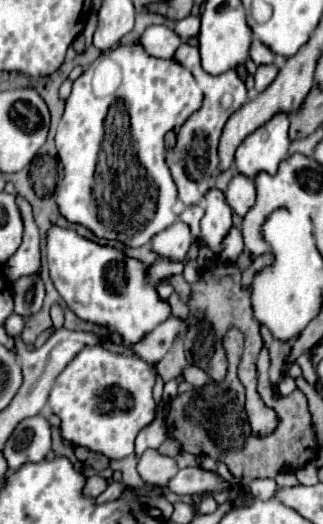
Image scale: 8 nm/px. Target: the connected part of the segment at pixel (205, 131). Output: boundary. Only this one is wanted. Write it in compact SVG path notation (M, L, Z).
M181 42L181 46L175 52L175 62L179 62L181 66L185 66L197 80L197 84L203 90L203 106L199 110L195 110L185 124L177 130L177 144L173 148L167 150L165 154L165 162L171 170L173 182L179 190L179 200L187 206L191 204L199 204L201 198L205 196L205 192L211 188L213 184L213 176L217 174L217 142L221 136L221 130L225 126L225 122L229 120L229 116L247 100L247 88L243 84L243 80L237 76L235 70L227 70L219 76L211 76L201 68L201 60L199 60L199 50L187 42Z

